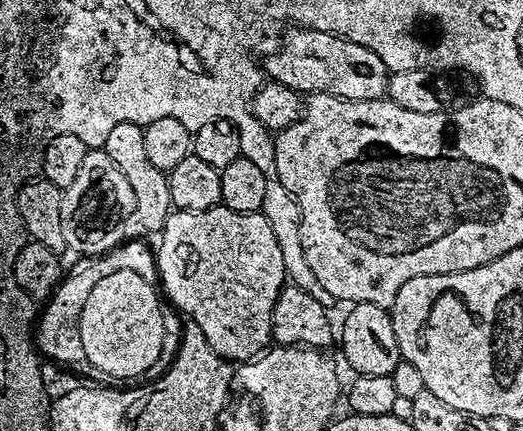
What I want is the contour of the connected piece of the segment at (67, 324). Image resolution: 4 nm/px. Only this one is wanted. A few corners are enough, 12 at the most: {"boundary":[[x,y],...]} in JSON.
{"boundary":[[123,242],[79,257],[41,307],[36,346],[63,368],[87,365],[78,321],[88,292],[127,270],[159,281],[151,247]]}

